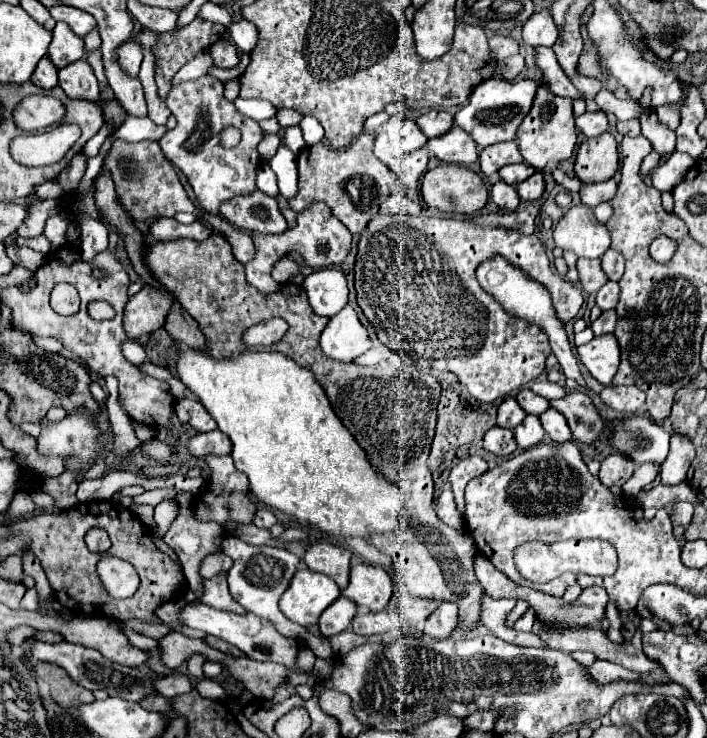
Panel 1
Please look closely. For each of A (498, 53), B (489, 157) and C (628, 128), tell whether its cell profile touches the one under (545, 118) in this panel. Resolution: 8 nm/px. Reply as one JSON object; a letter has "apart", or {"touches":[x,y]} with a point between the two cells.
{"A":"apart","B":{"touches":[519,151]},"C":"apart"}

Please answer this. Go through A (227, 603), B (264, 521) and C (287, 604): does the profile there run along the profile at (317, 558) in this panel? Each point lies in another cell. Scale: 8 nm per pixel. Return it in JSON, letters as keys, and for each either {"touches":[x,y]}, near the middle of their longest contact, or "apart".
{"A":"apart","B":"apart","C":{"touches":[326,575]}}

